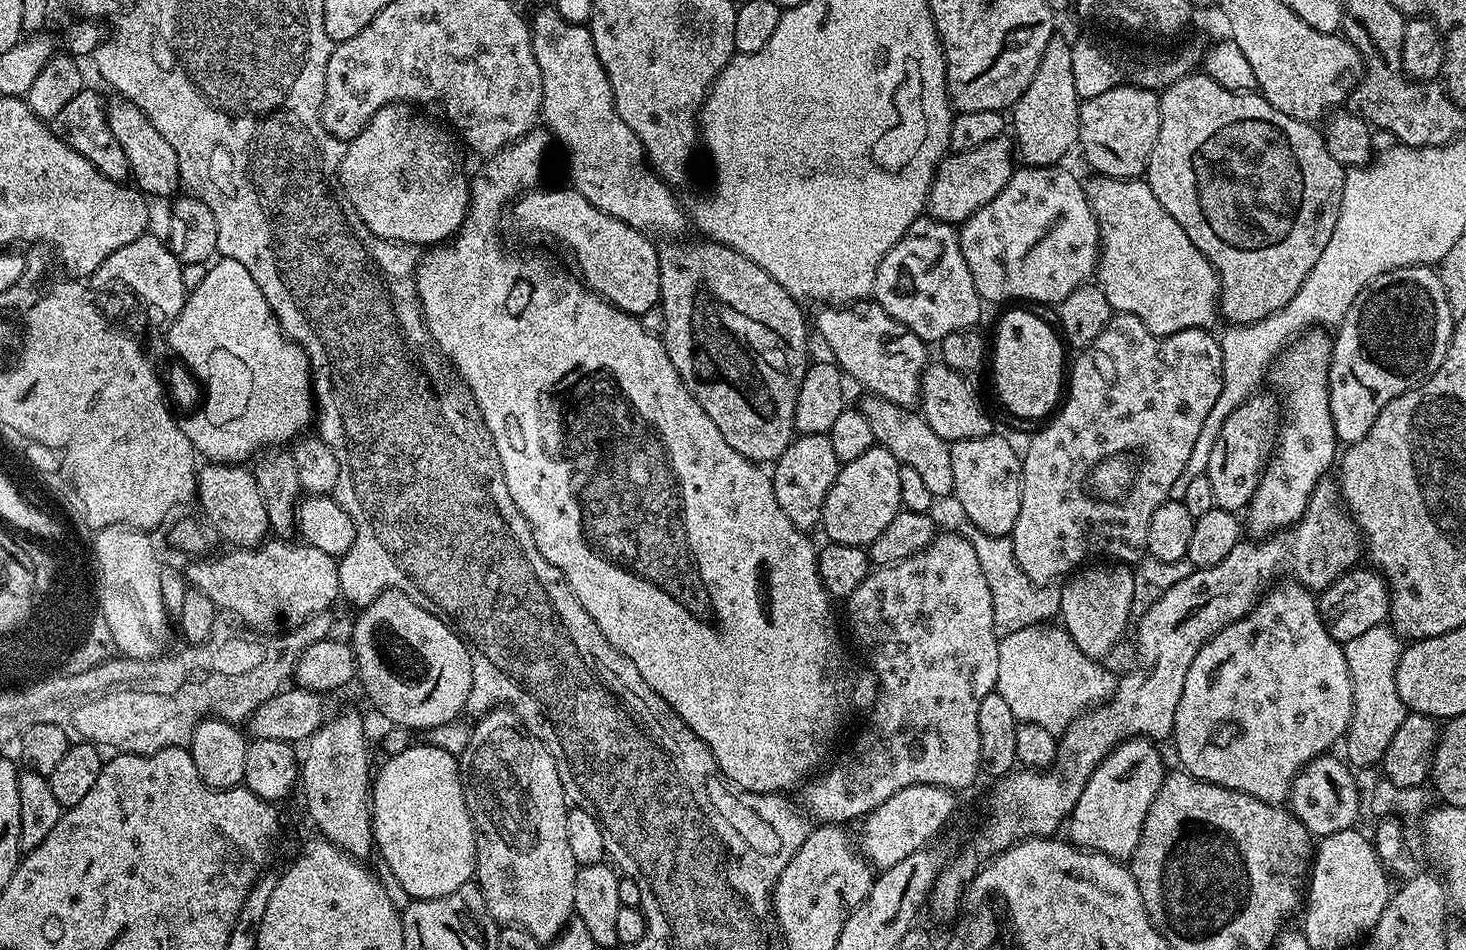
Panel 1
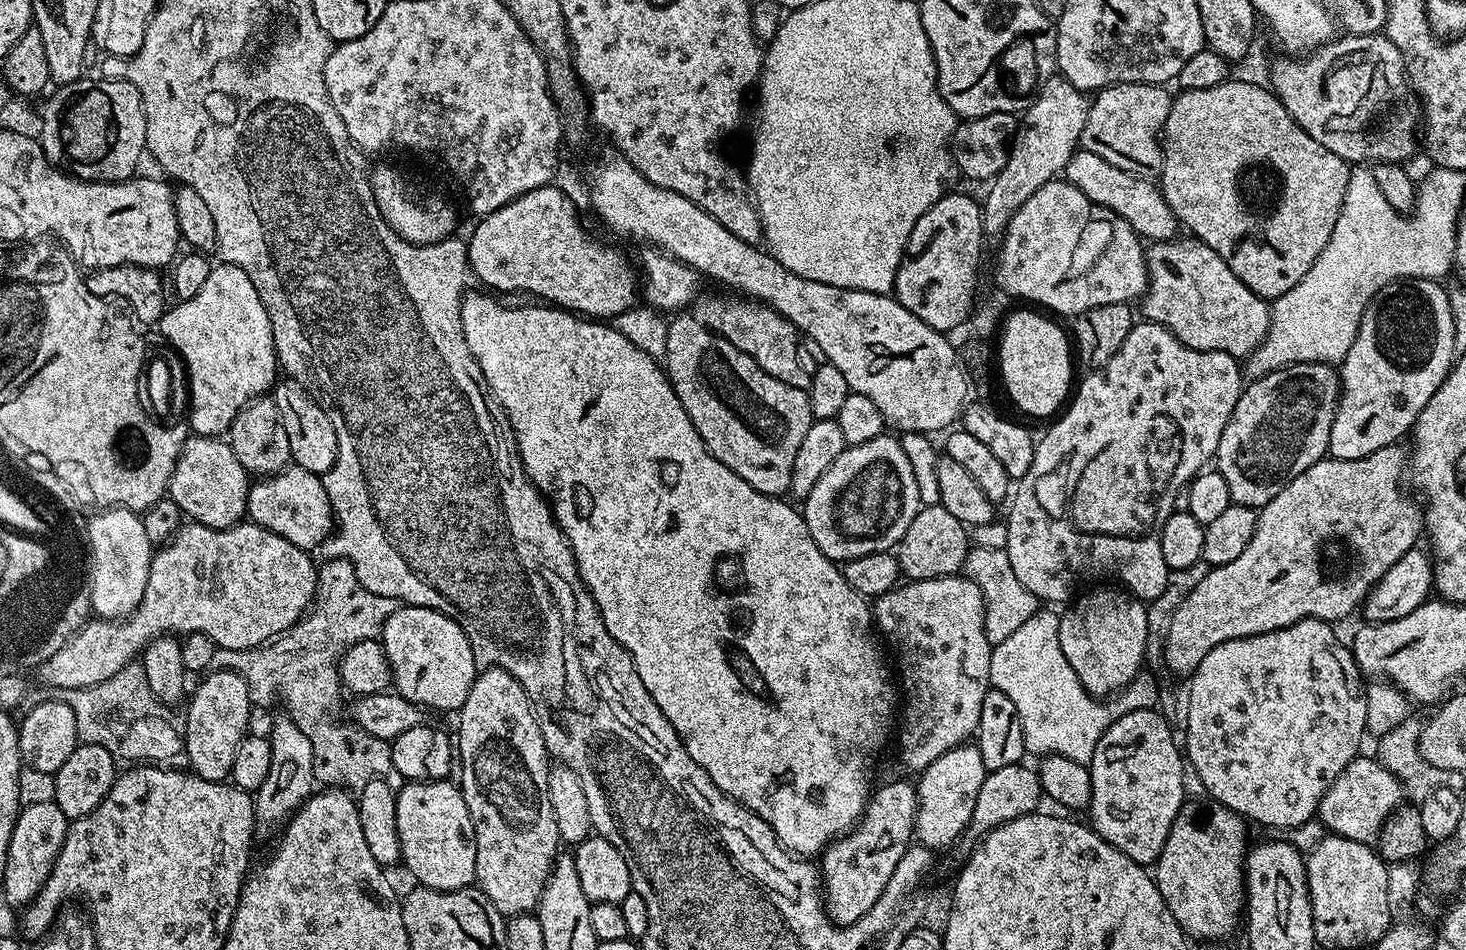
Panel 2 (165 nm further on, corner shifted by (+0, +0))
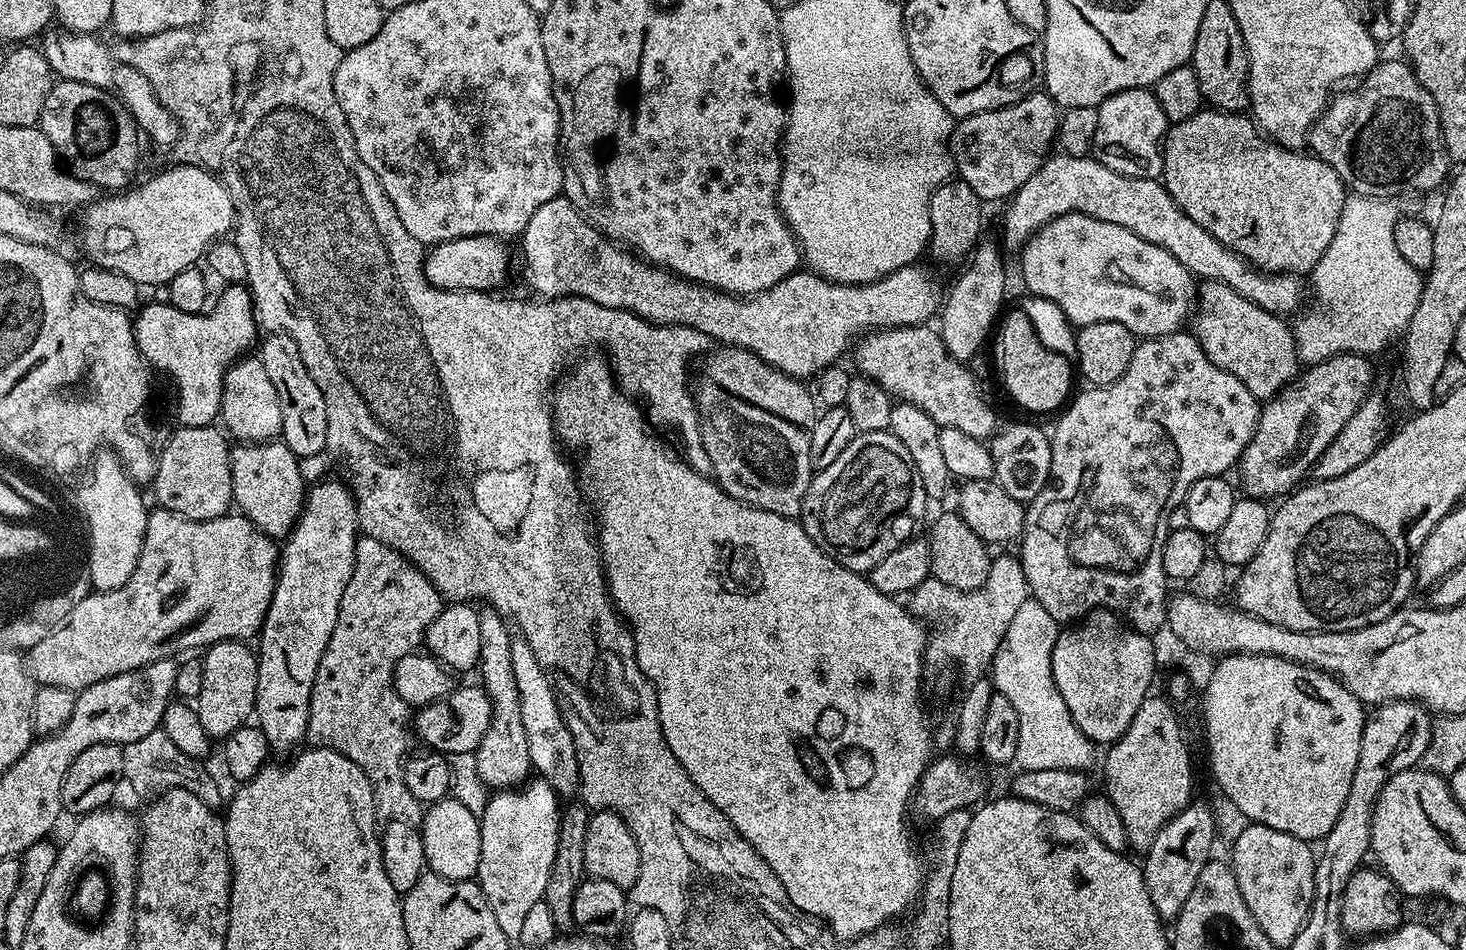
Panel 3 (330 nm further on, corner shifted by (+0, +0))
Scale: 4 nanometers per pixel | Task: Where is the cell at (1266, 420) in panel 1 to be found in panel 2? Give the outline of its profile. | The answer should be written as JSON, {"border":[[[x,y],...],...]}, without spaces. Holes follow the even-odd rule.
{"border":[[[1290,364],[1276,372],[1257,376],[1252,385],[1241,391],[1238,402],[1222,430],[1222,438],[1214,457],[1215,471],[1222,474],[1226,486],[1230,488],[1230,498],[1234,504],[1247,508],[1261,509],[1278,494],[1302,470],[1310,470],[1314,462],[1325,459],[1330,442],[1330,426],[1336,416],[1338,399],[1338,372],[1330,364]]]}

